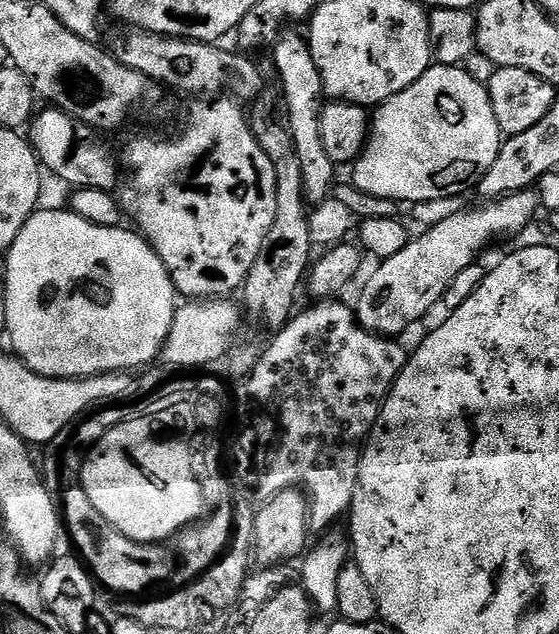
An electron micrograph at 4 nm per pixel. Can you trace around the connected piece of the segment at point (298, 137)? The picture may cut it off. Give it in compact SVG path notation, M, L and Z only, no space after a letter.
M287 27L278 35L272 46L274 52L274 69L278 72L278 81L282 84L282 97L286 100L285 124L294 140L294 150L300 159L300 171L304 177L304 195L311 206L331 196L335 188L334 165L330 162L330 153L326 150L326 141L322 138L324 118L324 83L320 79L320 67L312 59L310 42L305 36L297 33L297 28Z

